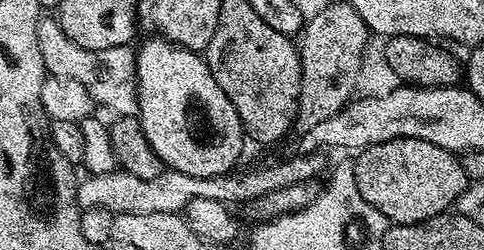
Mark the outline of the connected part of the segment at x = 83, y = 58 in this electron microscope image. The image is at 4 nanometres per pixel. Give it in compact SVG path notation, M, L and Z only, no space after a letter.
M39 17L38 43L40 56L46 65L47 75L72 76L72 80L80 80L84 88L94 97L99 107L107 106L111 115L121 116L134 114L138 108L136 97L136 50L133 45L89 50L80 48L80 44L72 44L68 36L60 28L57 17Z

